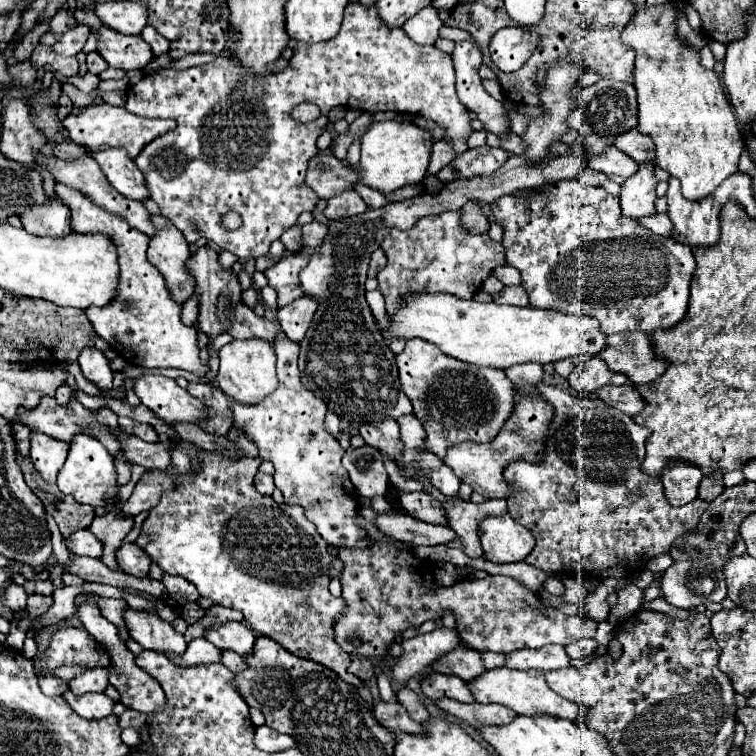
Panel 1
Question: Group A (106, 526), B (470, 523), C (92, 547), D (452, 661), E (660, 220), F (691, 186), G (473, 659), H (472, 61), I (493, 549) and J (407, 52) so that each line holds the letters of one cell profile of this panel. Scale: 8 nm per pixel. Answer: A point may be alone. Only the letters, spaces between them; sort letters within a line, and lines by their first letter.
A
B
C
D G
E
F
H
I
J

